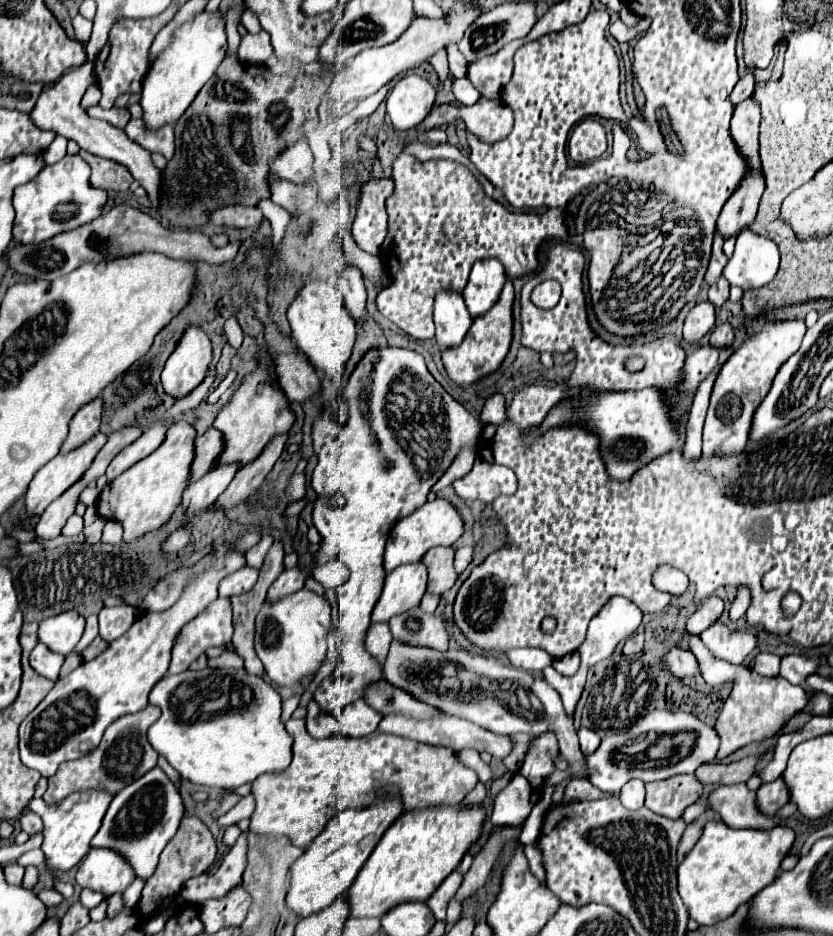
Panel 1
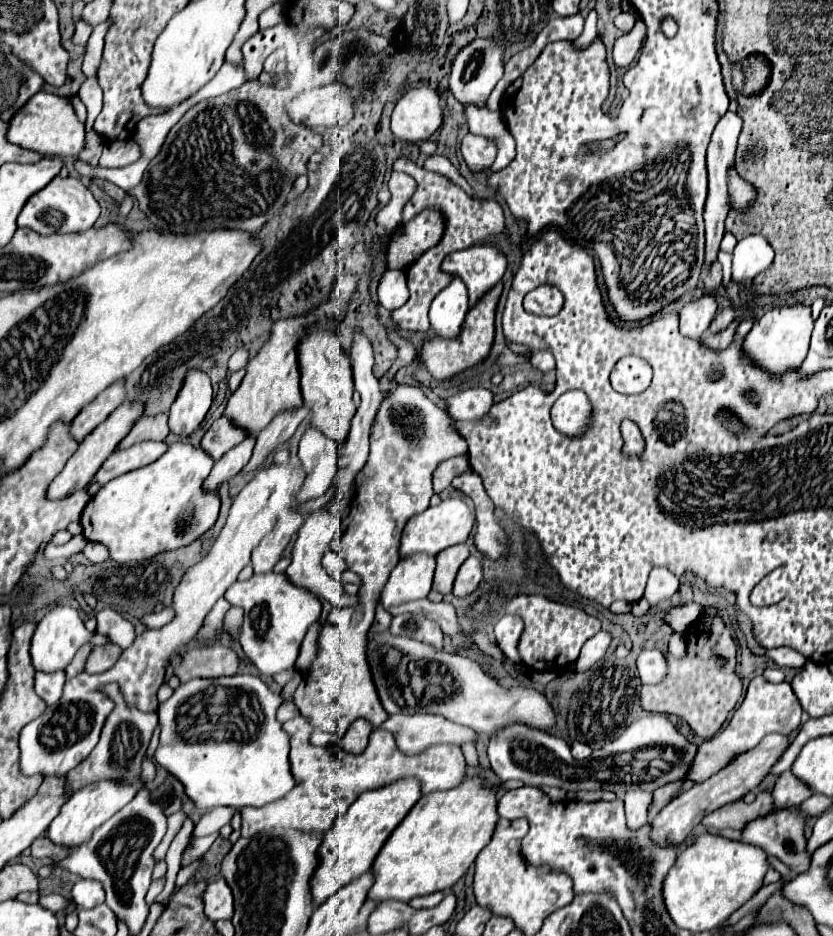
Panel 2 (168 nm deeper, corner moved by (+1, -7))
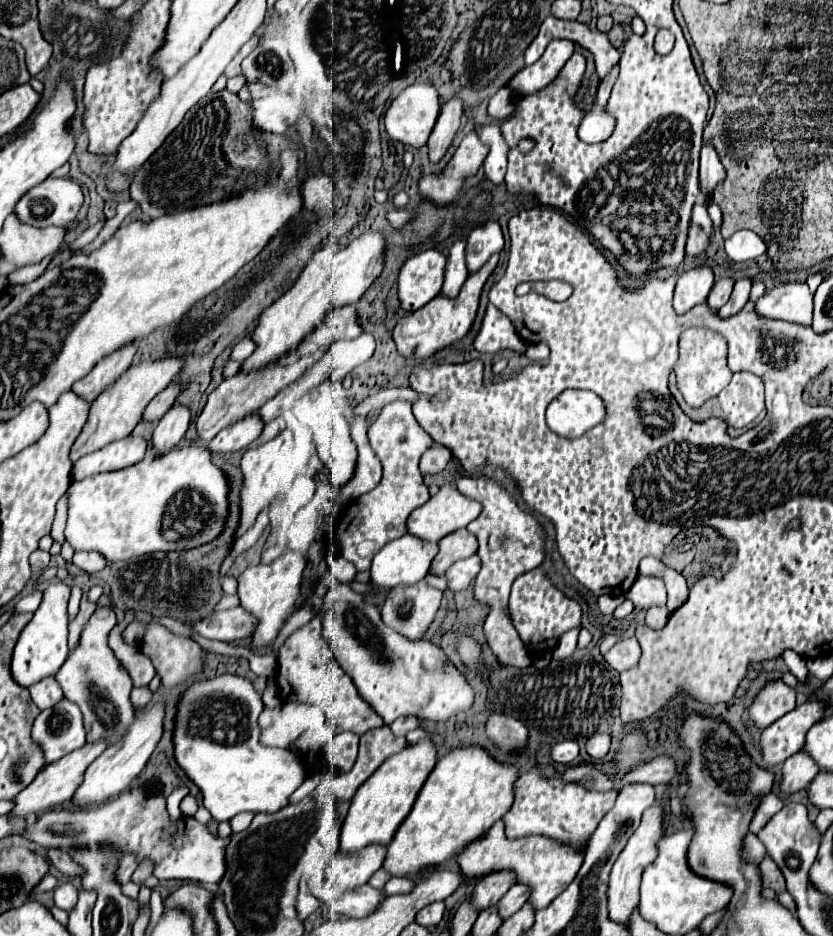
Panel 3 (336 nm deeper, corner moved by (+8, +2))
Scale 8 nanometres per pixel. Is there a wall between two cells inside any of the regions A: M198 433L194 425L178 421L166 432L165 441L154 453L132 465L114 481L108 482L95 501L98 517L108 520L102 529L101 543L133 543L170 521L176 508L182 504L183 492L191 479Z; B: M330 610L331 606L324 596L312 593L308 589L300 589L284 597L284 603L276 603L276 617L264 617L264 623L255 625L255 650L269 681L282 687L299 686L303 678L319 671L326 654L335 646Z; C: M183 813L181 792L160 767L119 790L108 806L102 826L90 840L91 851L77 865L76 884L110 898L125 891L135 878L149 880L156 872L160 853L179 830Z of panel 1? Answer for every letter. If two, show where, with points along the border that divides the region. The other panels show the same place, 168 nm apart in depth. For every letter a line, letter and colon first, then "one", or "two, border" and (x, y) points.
A: two, border (108, 521), (110, 519), (115, 520), (121, 526), (122, 541)
B: one
C: two, border (91, 848), (108, 848), (114, 851), (126, 862), (135, 877)

